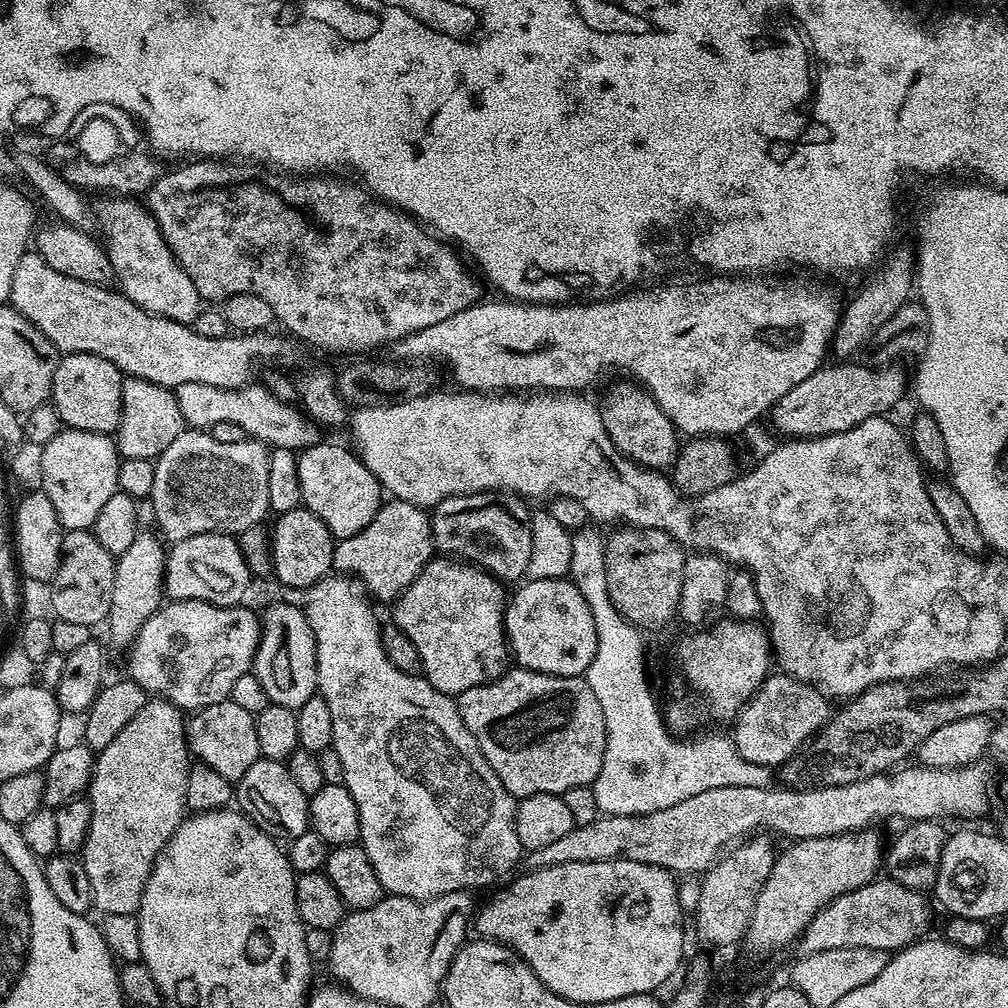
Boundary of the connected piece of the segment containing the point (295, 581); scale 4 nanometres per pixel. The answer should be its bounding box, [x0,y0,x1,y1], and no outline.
[270,506,337,588]

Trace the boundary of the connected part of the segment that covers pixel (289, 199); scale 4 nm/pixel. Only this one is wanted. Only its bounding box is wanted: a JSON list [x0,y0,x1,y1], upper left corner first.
[146,158,481,354]

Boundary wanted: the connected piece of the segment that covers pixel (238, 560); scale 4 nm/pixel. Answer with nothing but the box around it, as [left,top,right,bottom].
[163,532,253,607]

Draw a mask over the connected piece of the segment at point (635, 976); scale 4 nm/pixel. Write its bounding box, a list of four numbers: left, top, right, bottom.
[474,860,684,1006]

